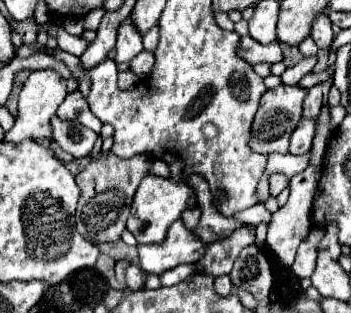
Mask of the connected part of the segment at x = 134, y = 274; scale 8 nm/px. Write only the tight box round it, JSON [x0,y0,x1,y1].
[125,264,143,290]

